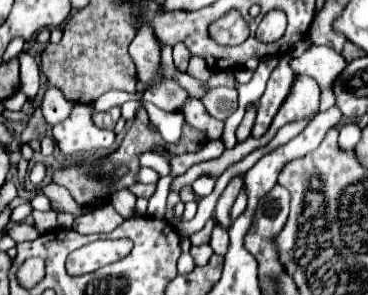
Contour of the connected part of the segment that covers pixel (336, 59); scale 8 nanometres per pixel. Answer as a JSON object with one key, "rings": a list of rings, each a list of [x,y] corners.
{"rings":[[[311,46],[305,54],[291,58],[289,66],[293,68],[293,72],[307,74],[321,84],[319,112],[335,104],[335,96],[331,92],[331,80],[335,80],[335,76],[339,76],[339,72],[343,72],[343,68],[347,66],[347,62],[339,52],[327,46]]]}

